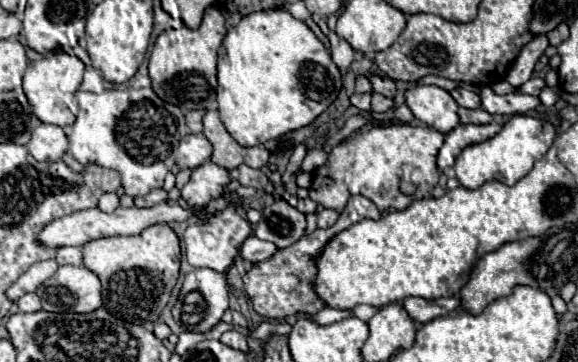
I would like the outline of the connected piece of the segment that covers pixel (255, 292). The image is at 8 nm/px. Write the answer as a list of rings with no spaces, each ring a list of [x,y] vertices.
[[[352,196],[346,204],[346,208],[342,210],[338,222],[326,230],[314,230],[312,234],[304,234],[298,242],[294,242],[294,246],[284,248],[284,250],[276,250],[276,254],[264,262],[256,262],[252,266],[252,270],[248,270],[242,276],[246,294],[254,306],[254,310],[266,318],[266,320],[280,320],[286,316],[294,316],[294,314],[316,314],[318,310],[322,310],[326,304],[318,298],[318,294],[314,292],[314,278],[316,278],[316,258],[324,252],[326,244],[340,234],[342,230],[350,228],[352,224],[364,220],[364,218],[372,218],[378,220],[380,212],[374,206],[372,200],[364,198],[364,196]]]

